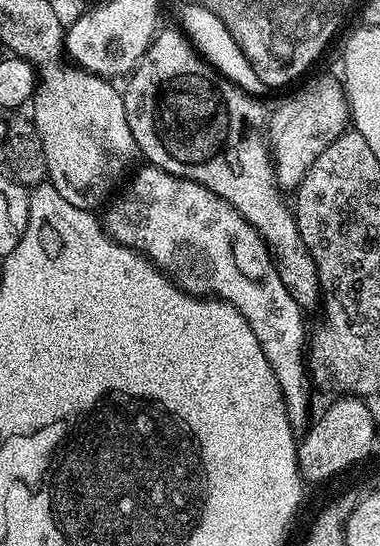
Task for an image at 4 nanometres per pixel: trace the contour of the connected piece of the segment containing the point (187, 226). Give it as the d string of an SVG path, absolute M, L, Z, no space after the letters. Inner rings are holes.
M147 164L145 168L138 174L135 172L125 182L124 188L117 194L118 201L116 197L105 206L106 232L113 241L134 249L157 265L186 292L196 297L217 297L219 301L226 301L236 307L236 311L240 311L240 315L248 319L252 331L256 331L256 339L260 339L260 347L264 347L264 355L268 355L272 371L276 371L290 424L295 427L305 426L306 416L310 413L310 389L312 390L312 382L308 376L308 328L306 329L306 321L302 318L305 317L304 310L298 306L296 299L292 299L292 295L288 295L288 287L280 283L280 275L276 271L266 240L227 201L208 191L208 187L172 175L152 164Z

